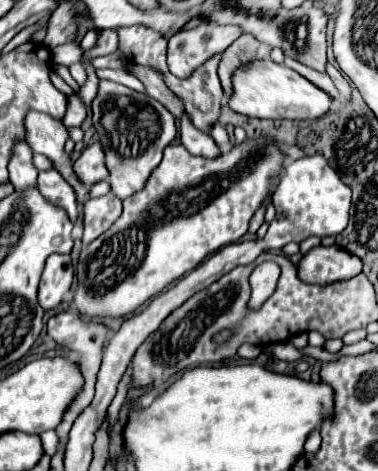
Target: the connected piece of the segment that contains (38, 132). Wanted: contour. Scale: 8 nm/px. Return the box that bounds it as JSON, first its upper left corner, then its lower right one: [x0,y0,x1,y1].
[26,112,88,202]

